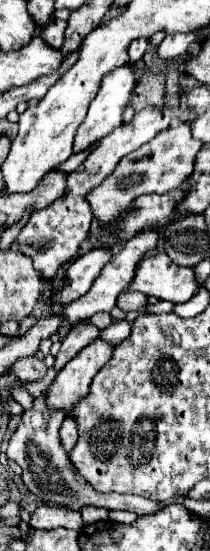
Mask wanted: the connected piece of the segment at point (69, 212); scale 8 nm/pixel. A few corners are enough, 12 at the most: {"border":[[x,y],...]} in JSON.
{"border":[[144,108],[68,174],[68,188],[18,234],[42,276],[78,256],[86,196],[186,108]]}

